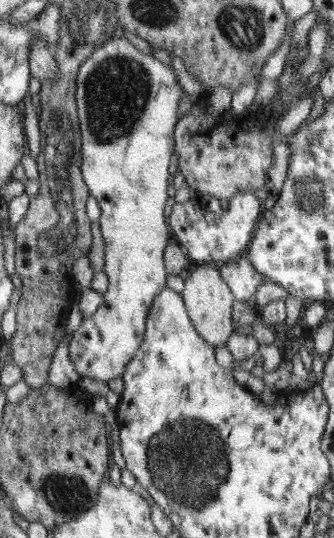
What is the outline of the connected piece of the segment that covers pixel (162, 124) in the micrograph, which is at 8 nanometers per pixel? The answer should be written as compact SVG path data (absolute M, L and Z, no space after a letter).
M112 38L102 48L95 48L93 55L89 56L82 68L79 69L79 75L76 81L76 106L78 107L78 120L80 121L80 134L82 135L83 163L81 170L83 177L90 189L91 196L97 201L101 216L99 219L100 231L105 243L104 272L108 275L108 288L103 296L103 303L99 309L83 320L79 329L75 329L71 335L71 341L68 343L69 357L78 371L80 377L91 377L99 381L111 381L115 377L120 377L126 371L127 364L137 355L138 349L145 340L146 321L149 319L149 311L157 295L166 286L167 274L166 263L163 263L163 251L166 251L167 237L169 237L169 227L165 223L165 203L169 199L167 189L169 189L169 161L173 155L175 139L173 139L173 129L177 123L177 109L181 101L181 84L177 83L177 73L173 66L162 63L161 60L152 55L141 53L131 41L127 38Z

